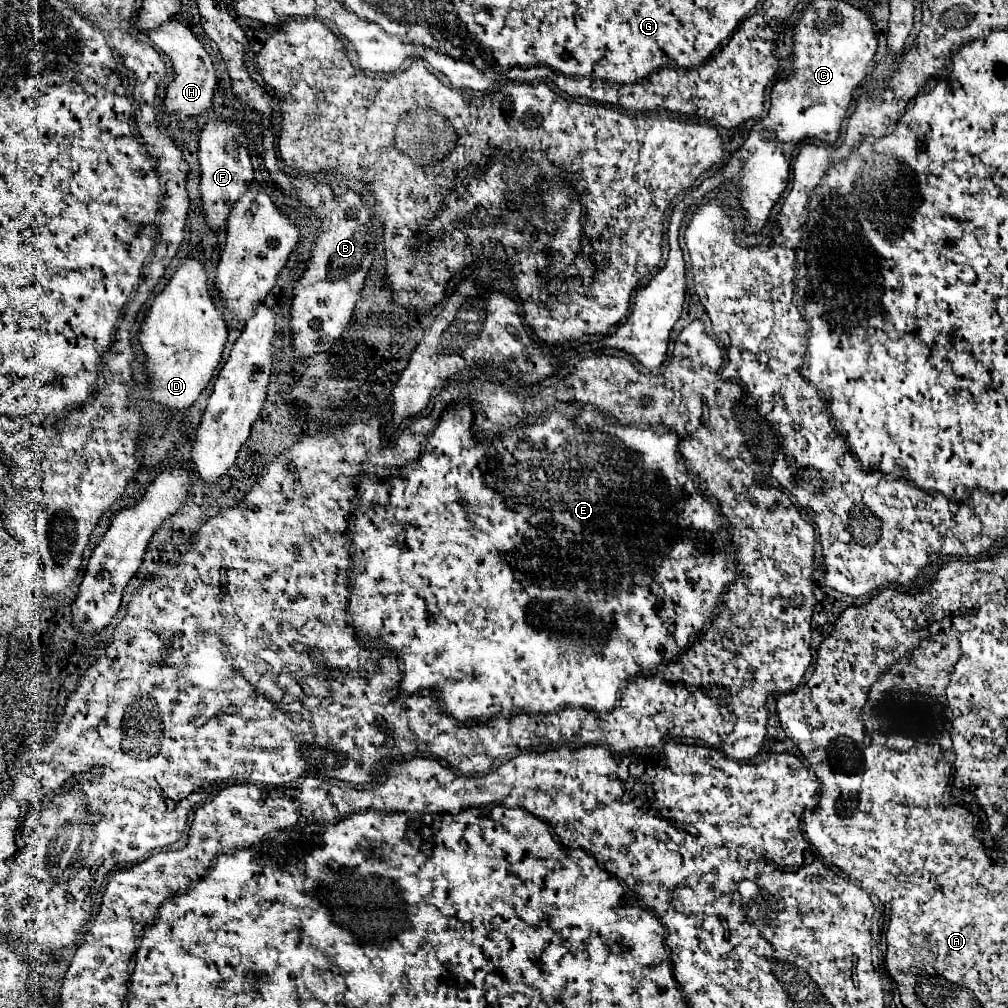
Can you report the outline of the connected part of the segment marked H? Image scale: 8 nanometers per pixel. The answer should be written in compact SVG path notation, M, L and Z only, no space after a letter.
M176 20L162 24L158 30L152 30L148 34L148 38L152 40L152 44L156 48L160 48L172 60L172 68L174 68L174 80L168 84L166 96L162 102L162 110L166 112L166 116L170 116L168 120L180 122L184 118L194 118L194 116L200 116L206 110L210 110L212 94L214 94L214 86L216 86L216 74L214 74L210 56L206 52L206 48L198 42L198 38Z

